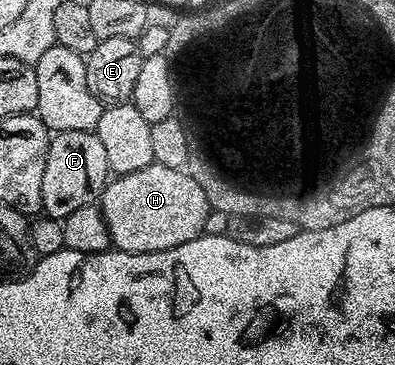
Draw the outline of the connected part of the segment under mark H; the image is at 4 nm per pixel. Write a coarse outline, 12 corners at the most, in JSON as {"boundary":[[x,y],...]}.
{"boundary":[[157,163],[107,180],[100,208],[120,253],[203,236],[210,200]]}

